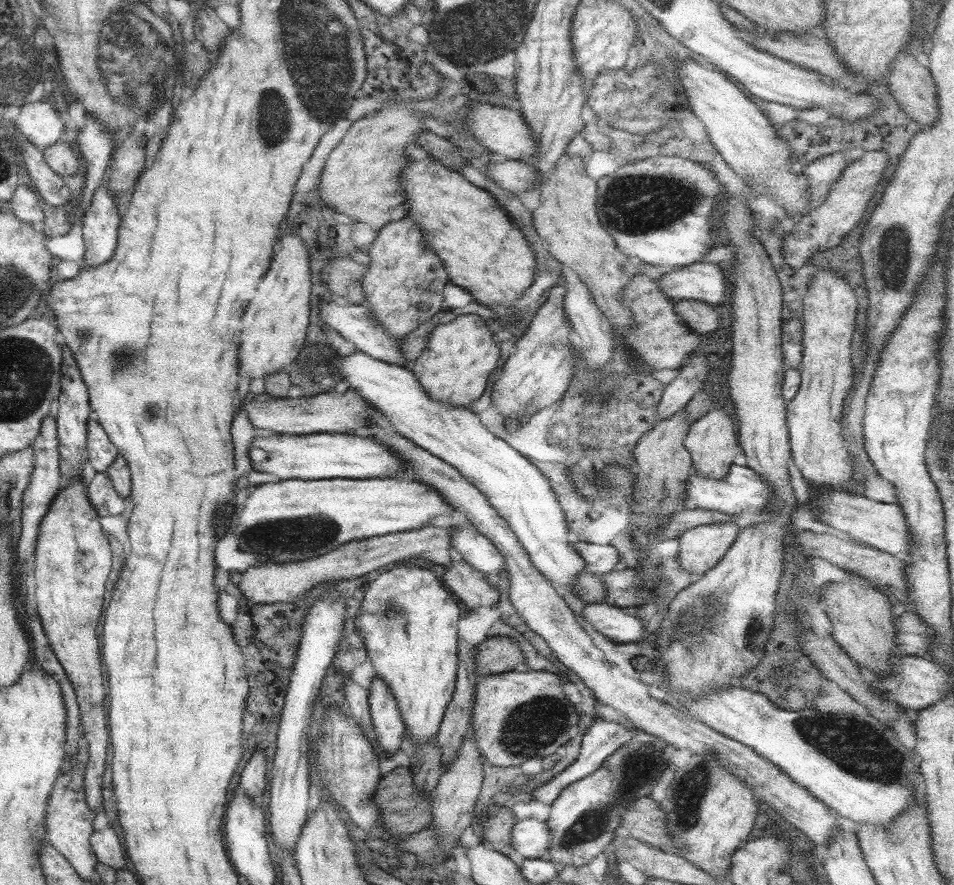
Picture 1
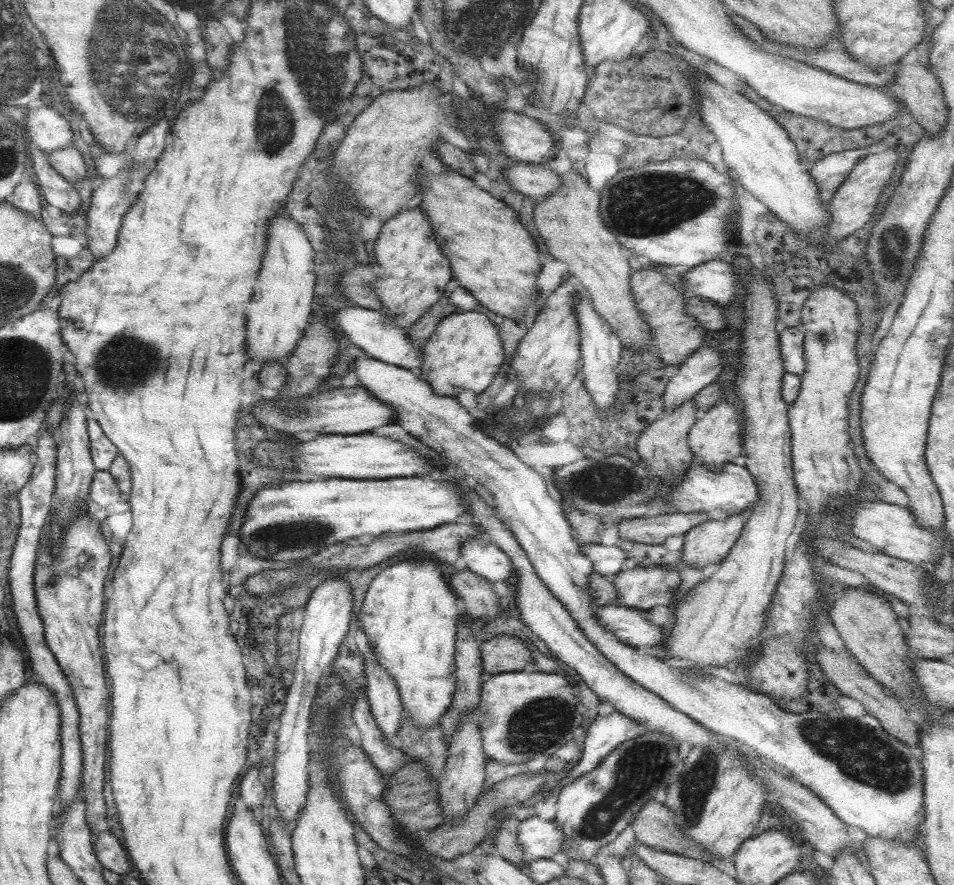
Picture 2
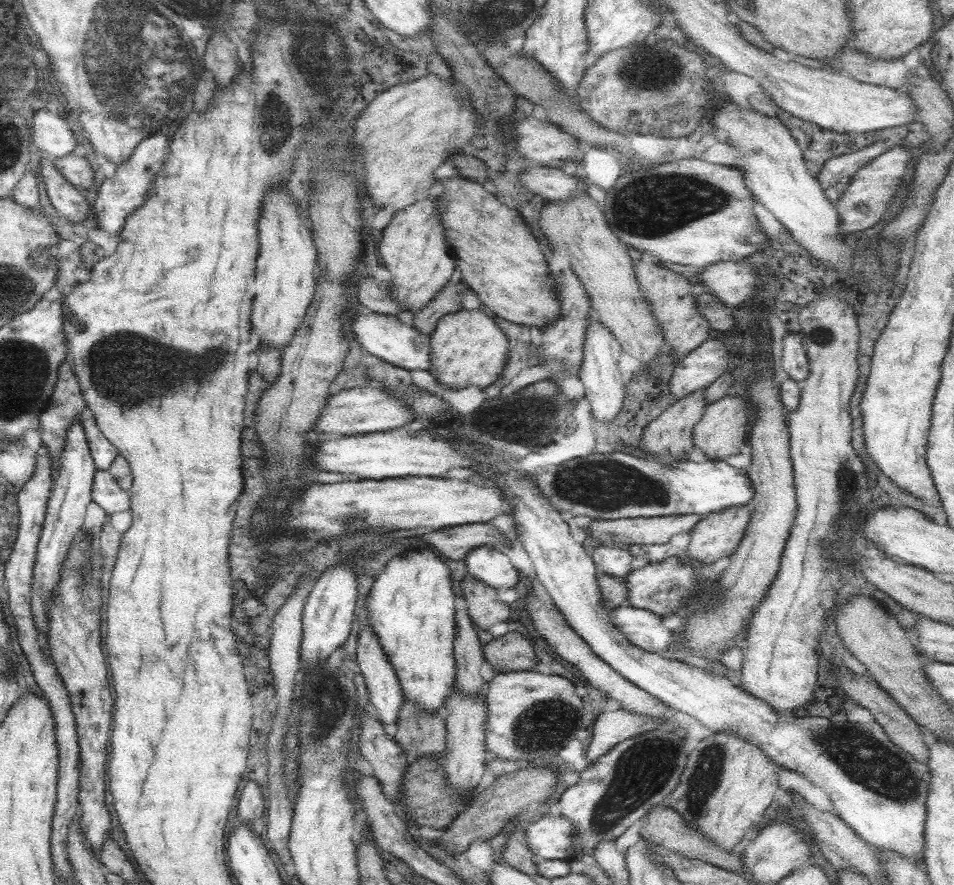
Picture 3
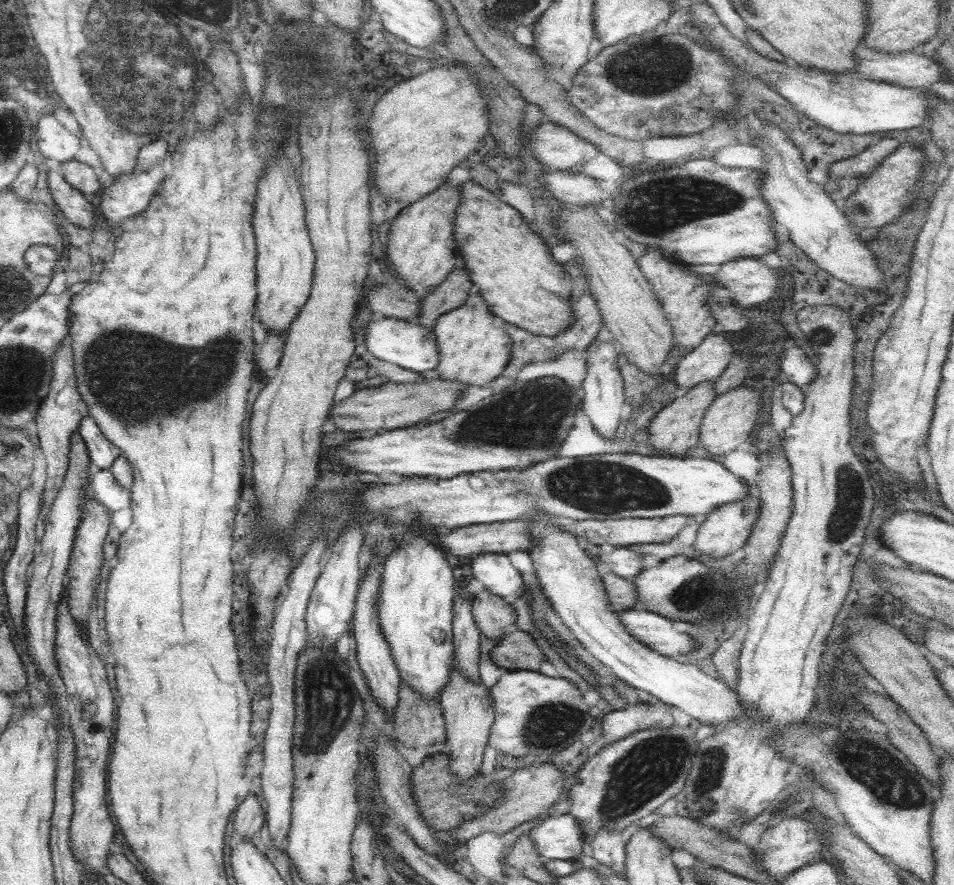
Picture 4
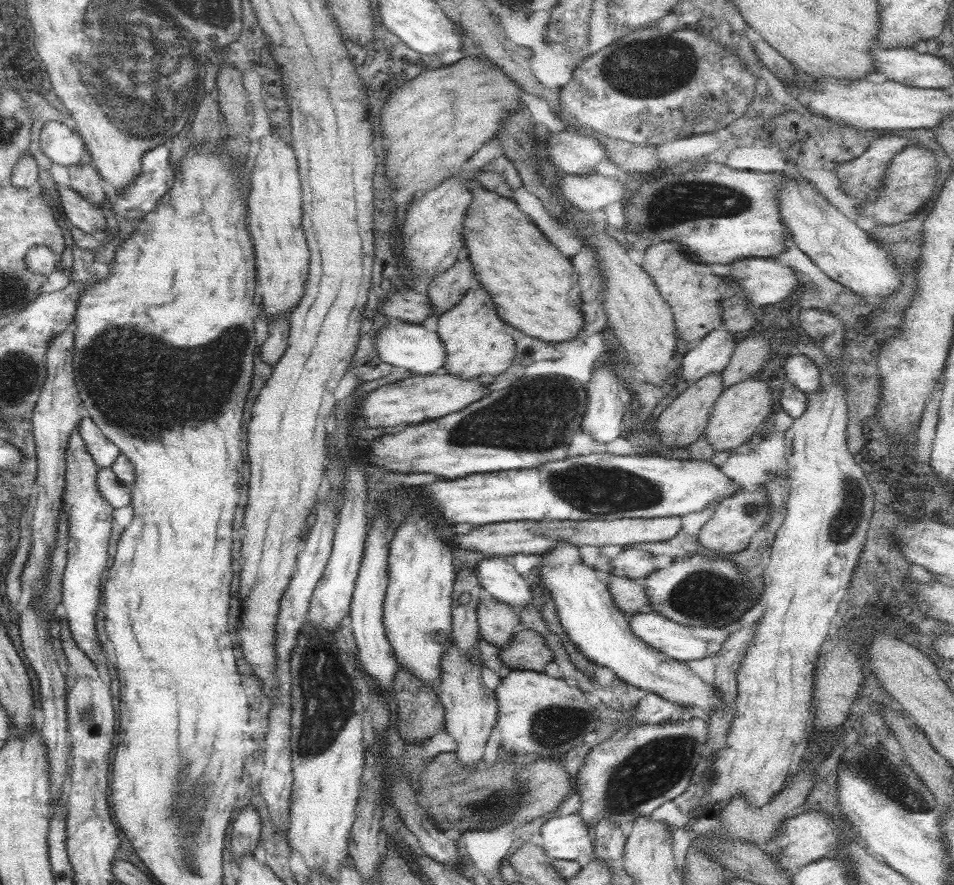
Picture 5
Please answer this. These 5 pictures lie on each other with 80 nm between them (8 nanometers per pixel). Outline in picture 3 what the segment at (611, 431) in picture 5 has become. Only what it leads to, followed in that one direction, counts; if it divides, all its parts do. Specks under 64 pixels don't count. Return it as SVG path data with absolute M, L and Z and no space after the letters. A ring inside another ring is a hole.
M593 317L586 318L586 331L582 348L582 360L580 362L578 376L582 386L582 396L589 404L590 414L594 422L609 424L614 414L618 412L625 398L625 386L627 377L618 370L618 358L620 353L619 343L615 337L600 322Z

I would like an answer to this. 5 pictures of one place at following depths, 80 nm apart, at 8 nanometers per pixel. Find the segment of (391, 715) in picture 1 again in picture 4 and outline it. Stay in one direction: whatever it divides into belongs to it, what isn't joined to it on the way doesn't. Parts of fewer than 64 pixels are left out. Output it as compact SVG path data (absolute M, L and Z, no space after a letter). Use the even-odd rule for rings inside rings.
M372 560L368 564L368 570L361 574L356 597L354 600L354 611L350 620L350 629L353 635L355 660L358 669L362 672L365 684L377 703L377 706L390 714L394 712L398 701L397 689L400 683L399 673L385 639L381 634L377 620L376 604L380 583L380 570L378 570L378 560Z

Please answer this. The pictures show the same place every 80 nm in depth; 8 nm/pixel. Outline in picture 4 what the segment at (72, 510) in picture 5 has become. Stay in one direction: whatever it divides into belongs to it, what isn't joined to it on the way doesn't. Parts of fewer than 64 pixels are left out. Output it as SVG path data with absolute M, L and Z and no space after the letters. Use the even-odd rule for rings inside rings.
M90 490L85 491L83 495L83 509L80 512L80 523L76 528L76 535L72 544L68 565L66 568L65 592L68 599L68 611L73 620L82 628L87 624L86 620L89 614L90 600L93 588L93 577L95 568L102 561L102 542L106 535L109 515L107 509L95 503L95 498Z

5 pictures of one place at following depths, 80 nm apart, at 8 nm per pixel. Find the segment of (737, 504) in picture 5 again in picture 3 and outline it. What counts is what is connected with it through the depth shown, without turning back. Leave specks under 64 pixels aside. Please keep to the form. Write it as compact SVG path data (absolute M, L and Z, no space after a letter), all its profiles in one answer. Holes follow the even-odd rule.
M745 504L710 513L705 519L700 519L688 532L685 556L700 562L700 565L730 556L743 536L751 509L750 504Z

